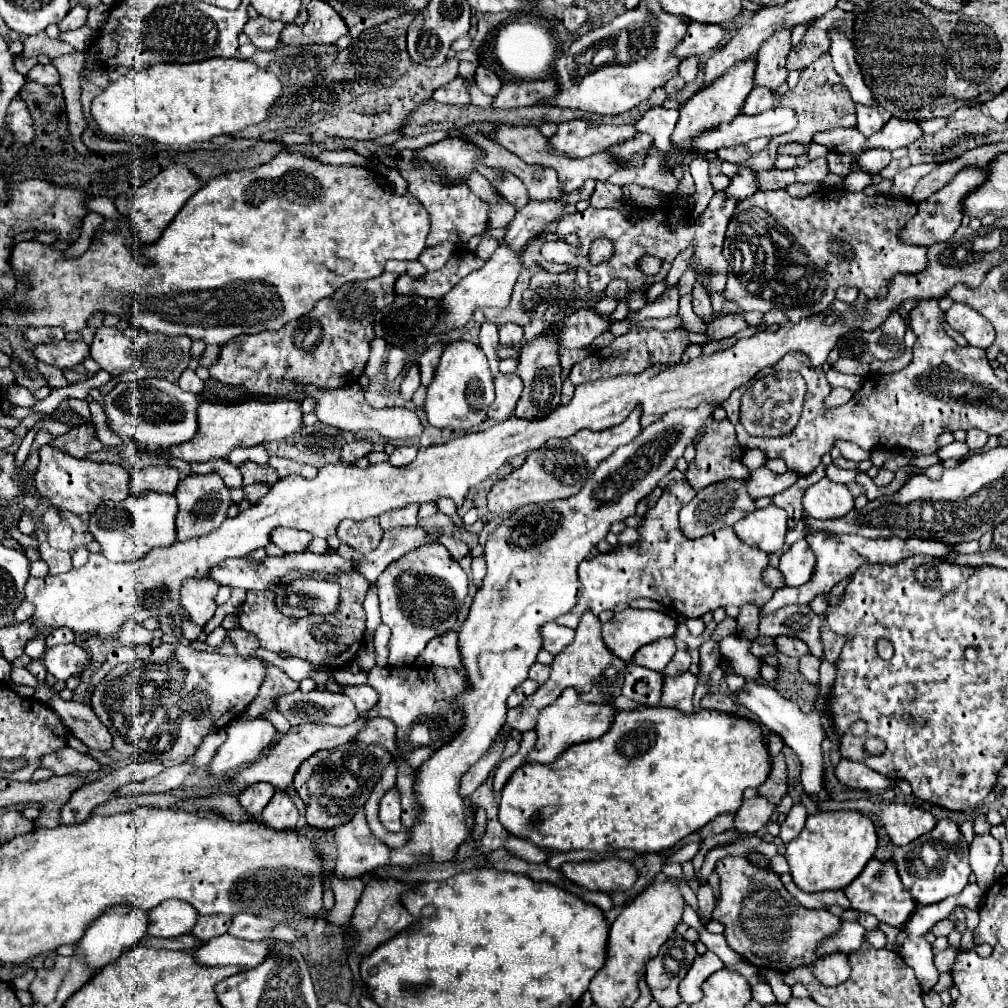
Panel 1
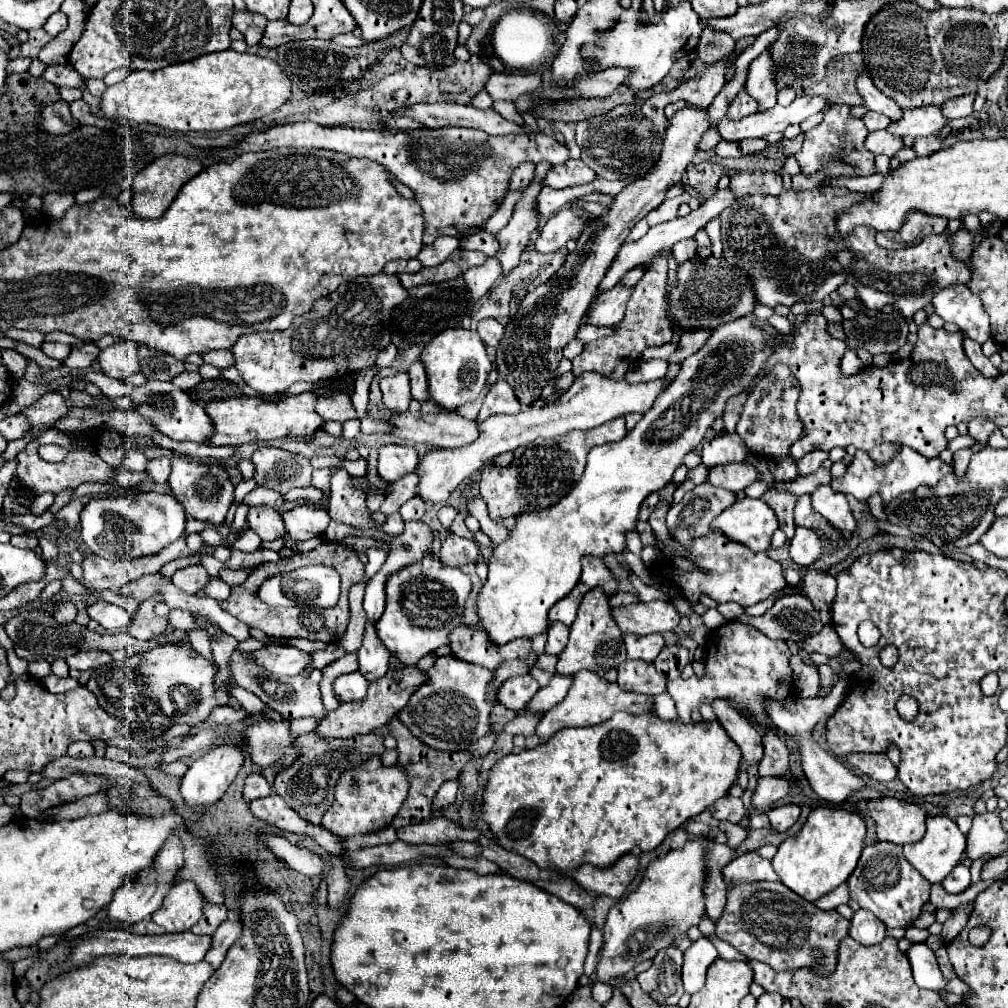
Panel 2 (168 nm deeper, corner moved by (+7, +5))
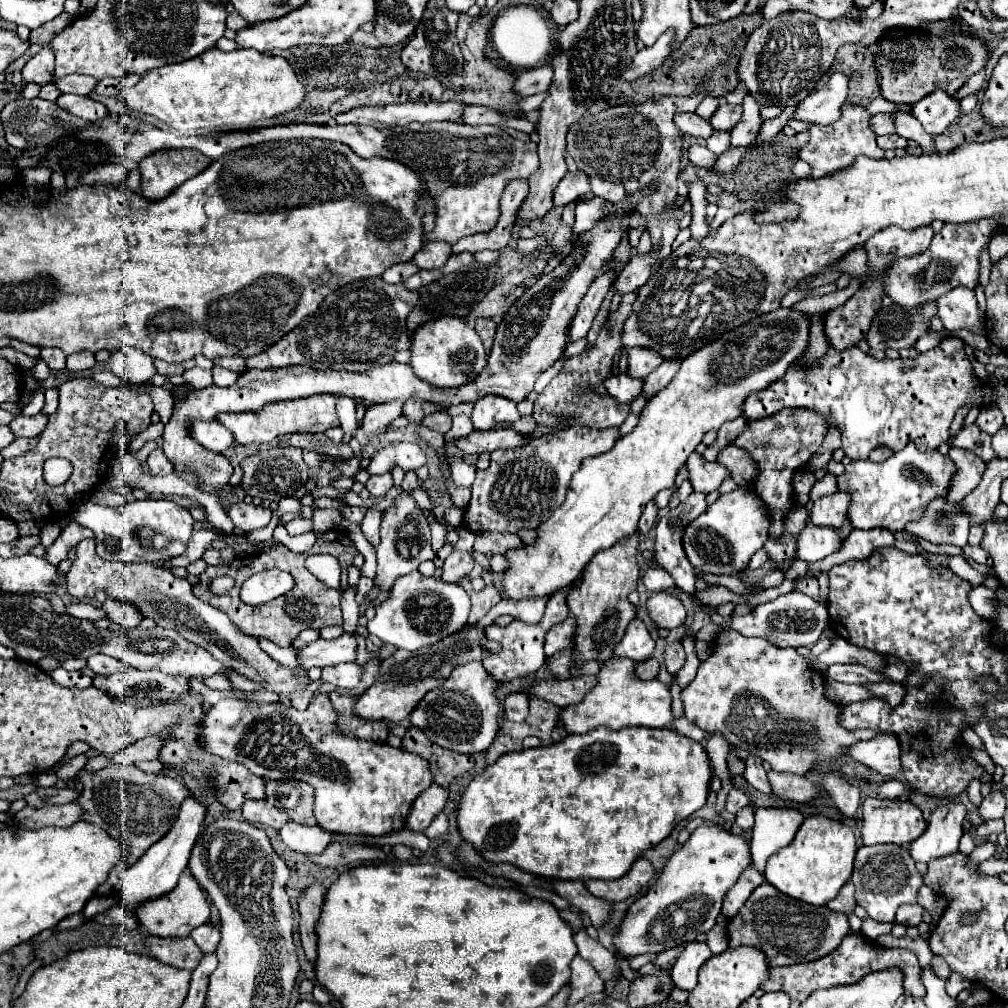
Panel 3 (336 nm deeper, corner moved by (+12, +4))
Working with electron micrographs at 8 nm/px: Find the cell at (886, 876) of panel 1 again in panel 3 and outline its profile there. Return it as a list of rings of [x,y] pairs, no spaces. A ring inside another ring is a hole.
[[[896,844],[860,846],[854,860],[852,884],[856,886],[856,902],[866,908],[868,916],[878,922],[894,922],[900,904],[914,904],[918,888],[924,884],[916,862],[908,856],[908,848]]]

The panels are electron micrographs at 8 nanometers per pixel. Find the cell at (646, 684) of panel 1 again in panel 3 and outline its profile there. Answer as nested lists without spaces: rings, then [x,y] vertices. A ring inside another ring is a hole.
[[[648,658],[648,660],[644,660],[644,662],[638,664],[636,672],[638,672],[638,676],[642,680],[652,680],[652,678],[656,678],[658,668],[660,668],[660,662],[656,658]]]

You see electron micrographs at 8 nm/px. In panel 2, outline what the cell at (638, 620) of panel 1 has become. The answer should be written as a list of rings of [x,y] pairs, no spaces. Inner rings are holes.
[[[669,601],[633,603],[613,609],[613,619],[623,635],[649,635],[673,631],[679,625],[679,615]]]

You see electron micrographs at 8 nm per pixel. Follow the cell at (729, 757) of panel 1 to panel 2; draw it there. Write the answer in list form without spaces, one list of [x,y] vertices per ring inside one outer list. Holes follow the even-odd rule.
[[[617,713],[601,725],[561,729],[547,743],[497,761],[483,793],[481,819],[489,823],[501,847],[531,859],[539,867],[555,867],[563,873],[571,873],[583,863],[609,867],[633,847],[653,851],[667,833],[725,797],[737,781],[739,763],[741,749],[717,721],[681,723],[661,721],[657,715]]]

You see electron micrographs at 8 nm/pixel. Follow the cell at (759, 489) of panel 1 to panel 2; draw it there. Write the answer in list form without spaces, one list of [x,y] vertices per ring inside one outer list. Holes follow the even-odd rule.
[[[729,463],[729,465],[717,465],[709,471],[709,481],[717,487],[725,487],[733,493],[747,489],[751,483],[759,481],[759,469],[751,463]]]

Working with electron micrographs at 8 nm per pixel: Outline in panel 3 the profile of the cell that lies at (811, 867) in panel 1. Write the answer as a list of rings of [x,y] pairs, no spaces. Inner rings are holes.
[[[810,816],[804,820],[794,840],[768,858],[764,876],[768,884],[778,888],[786,896],[792,896],[814,906],[824,906],[850,880],[854,854],[856,842],[852,828],[836,820],[828,820],[824,816]]]

